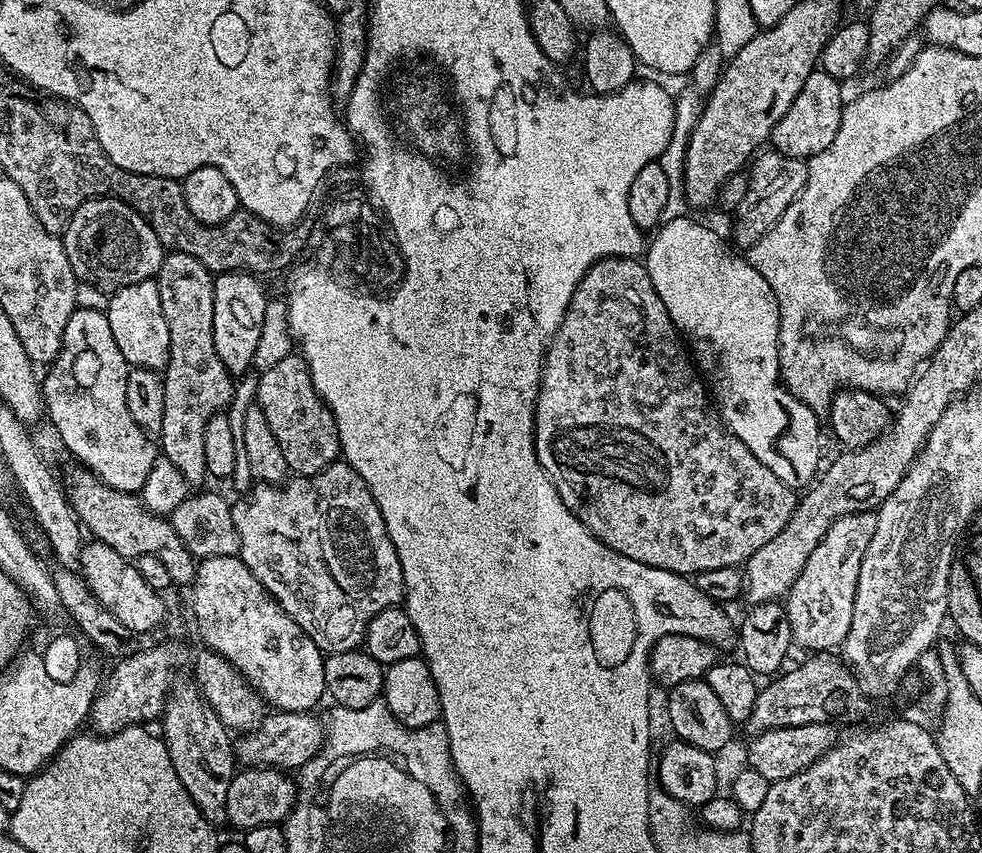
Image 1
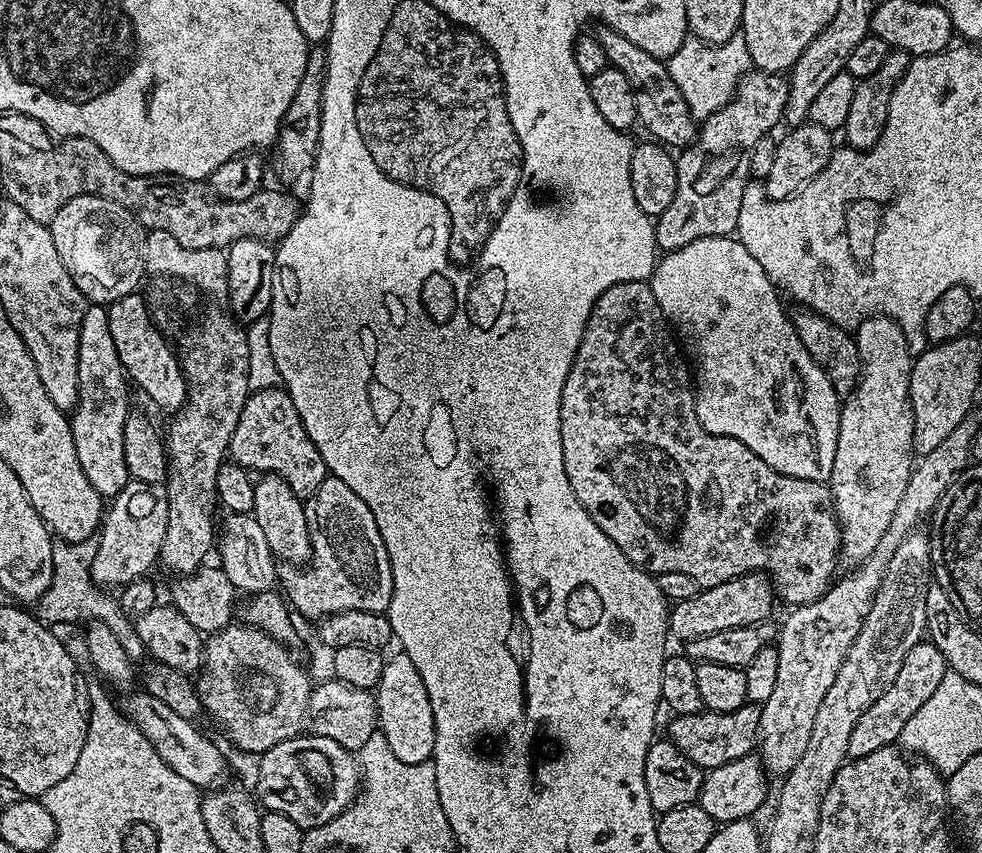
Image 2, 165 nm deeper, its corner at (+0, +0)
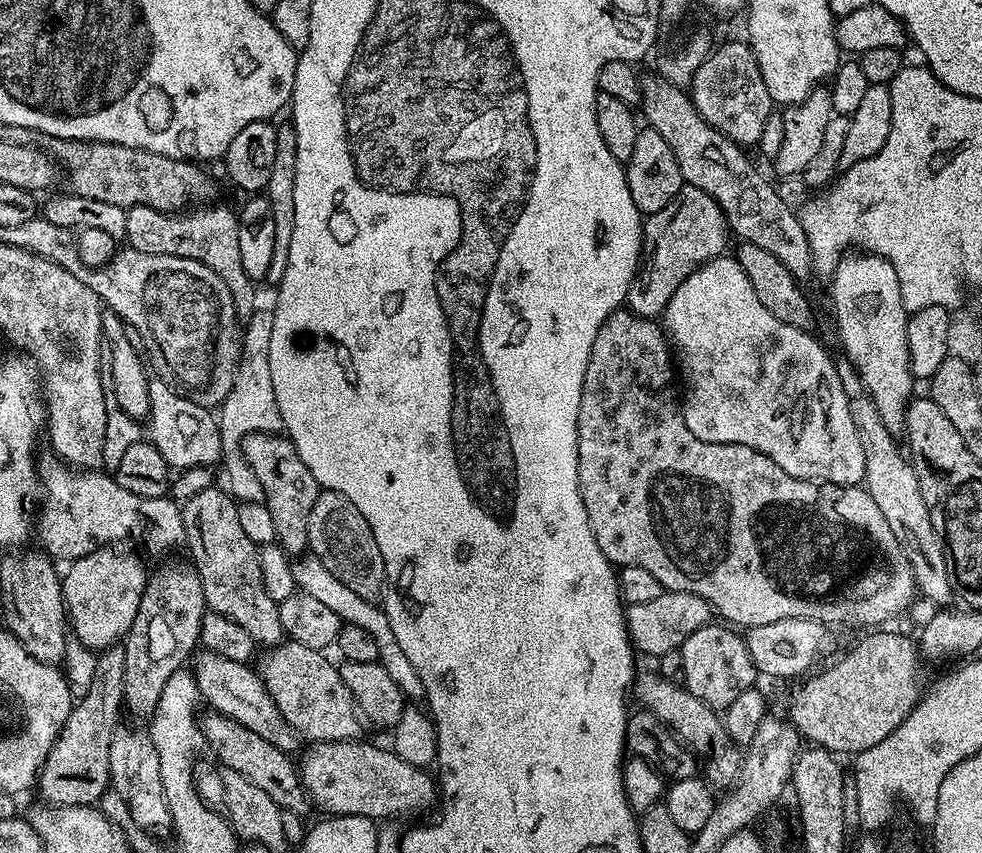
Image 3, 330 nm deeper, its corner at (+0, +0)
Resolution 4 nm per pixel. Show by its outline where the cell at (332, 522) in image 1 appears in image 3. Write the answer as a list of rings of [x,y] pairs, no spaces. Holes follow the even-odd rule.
[[[321,491],[314,502],[314,510],[310,510],[310,534],[308,546],[311,555],[317,556],[324,563],[326,570],[338,578],[354,594],[362,594],[362,598],[376,600],[385,591],[386,577],[382,554],[378,554],[378,542],[374,542],[374,534],[362,518],[358,506],[337,492]]]

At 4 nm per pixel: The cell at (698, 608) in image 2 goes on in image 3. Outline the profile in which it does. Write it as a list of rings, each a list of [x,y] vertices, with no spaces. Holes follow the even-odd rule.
[[[666,590],[650,602],[627,605],[626,615],[628,617],[628,636],[632,639],[633,648],[636,649],[637,653],[644,655],[645,652],[648,656],[659,658],[667,652],[677,651],[680,644],[686,642],[686,638],[690,638],[690,634],[694,634],[694,630],[702,630],[702,626],[713,623],[714,609],[710,602],[706,602],[706,598],[698,598],[698,594]]]

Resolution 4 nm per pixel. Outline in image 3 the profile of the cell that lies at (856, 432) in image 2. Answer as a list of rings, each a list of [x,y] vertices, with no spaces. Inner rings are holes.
[[[852,250],[841,256],[830,283],[843,355],[858,370],[870,398],[874,398],[874,406],[878,406],[882,422],[893,430],[903,429],[904,409],[914,396],[914,377],[906,342],[910,313],[902,302],[898,274],[894,274],[894,266],[890,266],[886,258],[863,250]]]

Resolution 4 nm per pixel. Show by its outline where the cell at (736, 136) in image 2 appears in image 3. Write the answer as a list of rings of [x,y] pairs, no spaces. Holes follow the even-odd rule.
[[[689,184],[680,188],[678,194],[674,194],[666,206],[662,206],[662,210],[647,217],[643,226],[642,263],[638,269],[638,279],[628,287],[626,308],[639,316],[660,318],[674,290],[678,290],[678,286],[682,286],[682,282],[686,282],[694,270],[727,249],[724,247],[730,241],[730,229],[720,204],[714,202],[706,190],[698,190]]]

